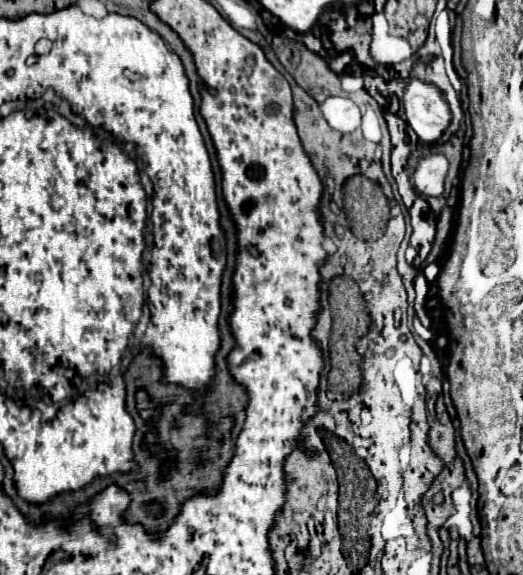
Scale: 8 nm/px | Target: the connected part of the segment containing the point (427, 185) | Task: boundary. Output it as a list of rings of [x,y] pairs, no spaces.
[[[443,155],[423,157],[419,161],[419,165],[415,169],[415,177],[413,177],[417,191],[427,197],[441,197],[447,169],[449,169],[449,165]]]

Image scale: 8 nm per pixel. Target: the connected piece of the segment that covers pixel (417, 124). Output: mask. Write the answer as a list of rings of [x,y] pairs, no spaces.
[[[411,77],[405,85],[403,107],[407,123],[417,133],[419,141],[429,145],[439,141],[453,119],[449,103],[445,101],[445,93],[437,85],[423,83],[415,77]]]

